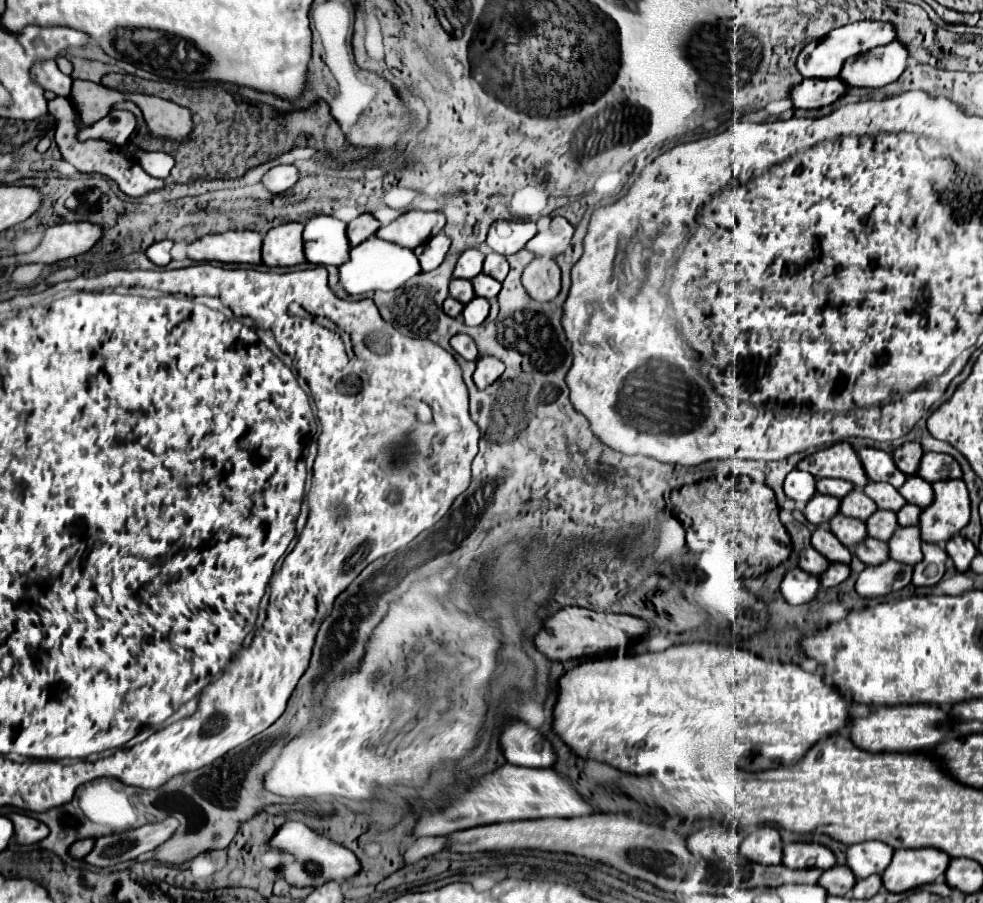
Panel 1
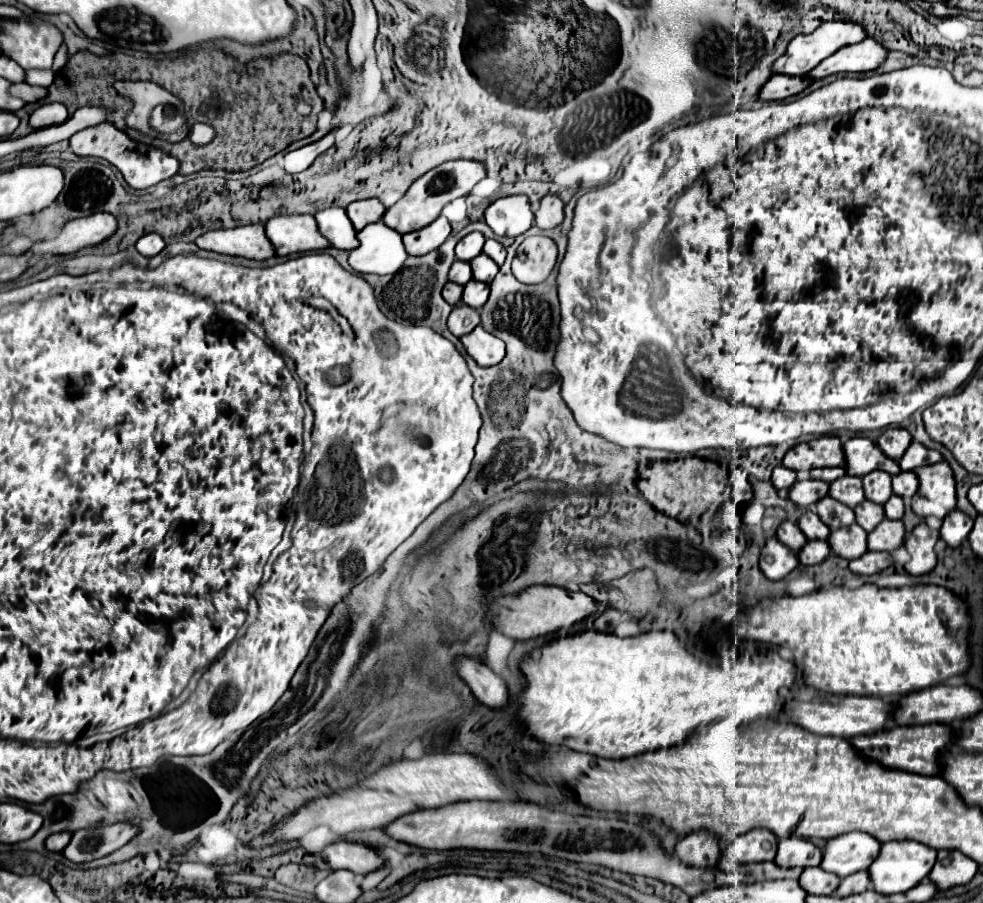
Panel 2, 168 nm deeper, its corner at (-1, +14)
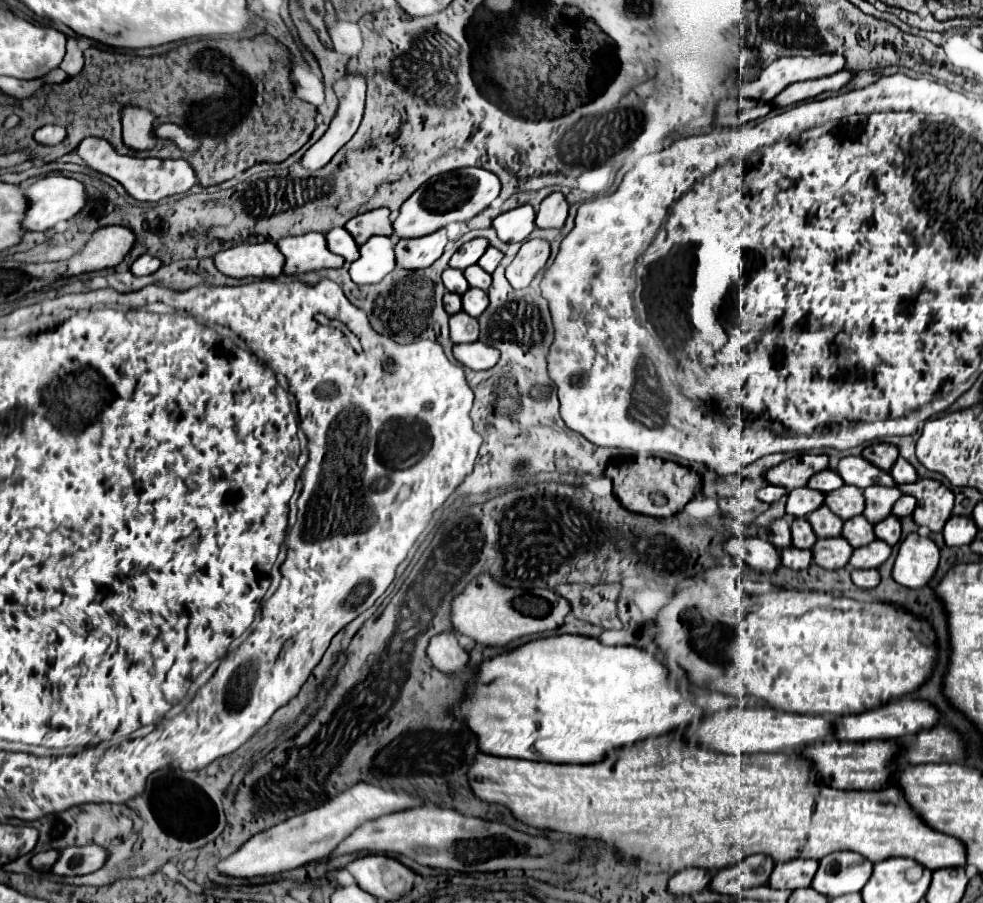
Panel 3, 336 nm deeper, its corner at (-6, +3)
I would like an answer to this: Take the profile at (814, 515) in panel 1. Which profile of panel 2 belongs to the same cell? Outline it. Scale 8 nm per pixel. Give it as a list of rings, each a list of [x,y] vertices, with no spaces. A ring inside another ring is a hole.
[[[803,480],[789,488],[789,498],[801,508],[817,504],[827,494],[829,494],[829,484],[823,480]]]

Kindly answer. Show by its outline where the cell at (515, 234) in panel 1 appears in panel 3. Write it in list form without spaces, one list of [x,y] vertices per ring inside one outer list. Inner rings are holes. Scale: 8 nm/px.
[[[520,205],[512,211],[498,215],[492,227],[498,231],[498,237],[506,243],[510,241],[526,241],[534,229],[534,209],[532,205]]]

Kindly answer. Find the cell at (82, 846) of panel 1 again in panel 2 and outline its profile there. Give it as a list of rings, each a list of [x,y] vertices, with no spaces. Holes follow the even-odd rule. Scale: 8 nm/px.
[[[59,832],[59,834],[51,834],[49,838],[47,838],[47,842],[45,842],[45,846],[47,846],[47,850],[51,850],[51,852],[63,852],[65,850],[65,844],[69,844],[71,842],[71,832]]]

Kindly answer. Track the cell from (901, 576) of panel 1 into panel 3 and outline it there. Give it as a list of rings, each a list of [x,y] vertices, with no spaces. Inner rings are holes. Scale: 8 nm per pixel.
[[[854,569],[852,581],[854,581],[854,585],[858,585],[862,589],[872,589],[880,583],[880,573],[878,573],[878,569]]]

